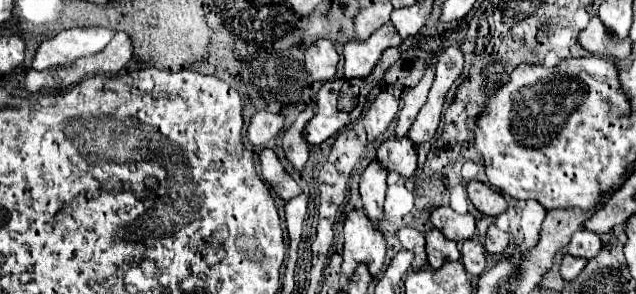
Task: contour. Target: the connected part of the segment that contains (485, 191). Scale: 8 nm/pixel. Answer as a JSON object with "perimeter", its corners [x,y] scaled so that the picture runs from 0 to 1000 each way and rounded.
{"perimeter":[[[744,612],[734,626],[734,653],[737,653],[737,680],[744,687],[744,701],[753,721],[759,721],[766,735],[785,735],[785,728],[797,721],[797,680],[791,673],[791,660],[778,653],[766,626]]]}

